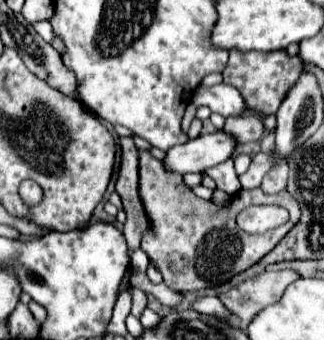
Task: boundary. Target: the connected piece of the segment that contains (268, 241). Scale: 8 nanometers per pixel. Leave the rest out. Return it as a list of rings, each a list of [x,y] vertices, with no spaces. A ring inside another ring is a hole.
[[[139,150],[139,194],[151,224],[149,232],[143,234],[141,248],[161,270],[165,284],[177,292],[197,292],[229,282],[235,274],[251,268],[269,254],[301,216],[297,200],[287,190],[277,194],[265,194],[261,188],[239,190],[223,208],[197,198],[193,190],[185,186],[183,176],[163,170],[163,164],[155,160],[149,150]],[[253,204],[277,204],[291,210],[291,216],[283,226],[267,230],[265,234],[247,234],[237,226],[235,218],[243,208]]]

